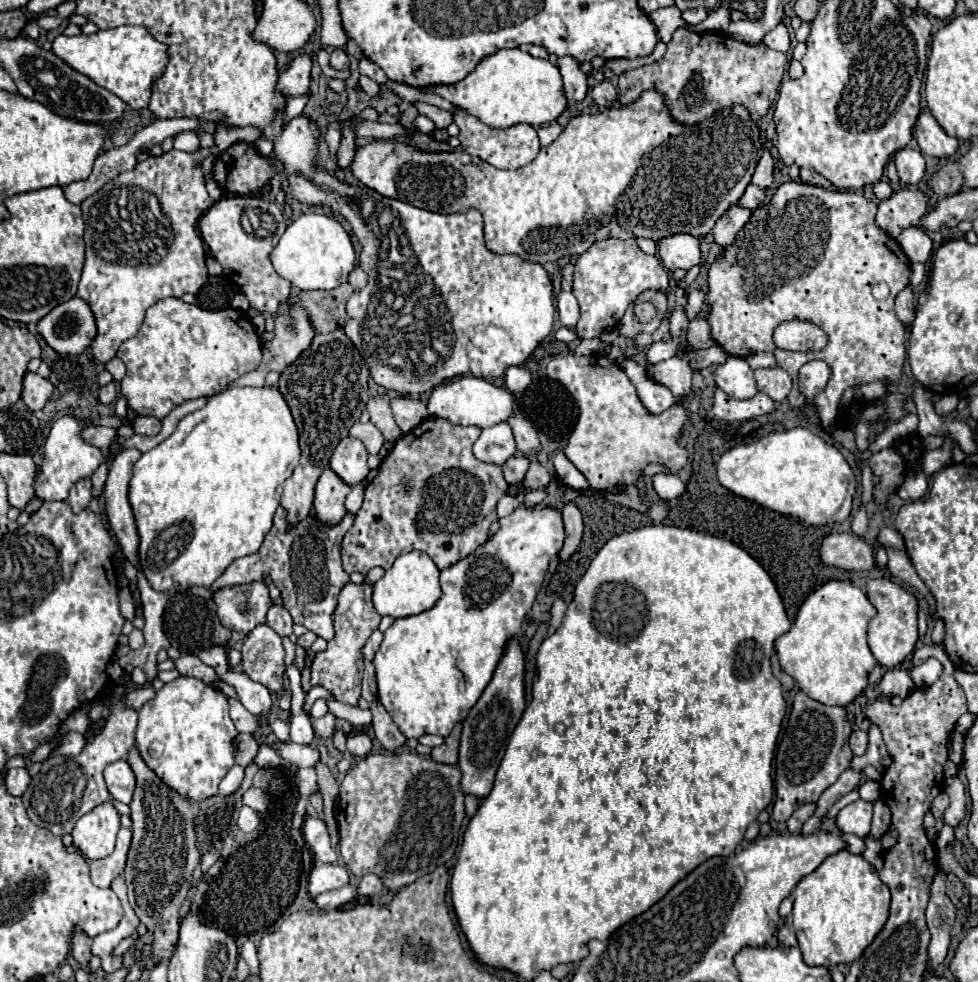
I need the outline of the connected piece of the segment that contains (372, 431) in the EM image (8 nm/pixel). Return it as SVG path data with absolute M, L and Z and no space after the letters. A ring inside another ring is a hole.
M356 422L352 428L350 428L350 436L352 438L359 438L364 444L368 454L378 455L378 450L382 448L384 444L384 438L380 434L380 430L372 424L372 422Z

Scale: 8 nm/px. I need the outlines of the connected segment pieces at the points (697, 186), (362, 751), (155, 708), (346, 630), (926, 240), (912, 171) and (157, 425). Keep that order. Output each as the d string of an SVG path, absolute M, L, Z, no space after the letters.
M644 92L636 102L632 102L630 106L624 106L624 108L608 108L600 114L592 114L592 116L574 116L568 126L562 130L562 134L546 148L540 148L538 156L522 166L522 168L516 168L516 170L498 170L494 166L490 166L488 162L480 160L478 156L470 156L466 154L464 150L452 150L452 152L418 152L414 150L412 146L408 144L398 144L394 140L388 140L388 142L372 142L368 146L362 146L356 150L356 156L350 164L354 176L366 184L368 188L380 192L382 196L386 198L396 198L396 200L402 200L402 202L408 202L416 208L424 208L424 210L430 210L430 212L440 212L440 214L456 214L456 212L468 212L470 208L476 208L482 218L484 218L484 244L490 252L494 254L516 254L520 256L522 260L530 260L530 262L538 262L538 264L546 264L546 262L554 262L562 256L576 256L576 254L582 254L586 252L596 240L604 240L608 238L610 234L626 240L630 236L638 238L638 236L646 236L646 238L654 238L654 240L660 240L664 236L670 236L670 234L678 234L678 232L686 232L686 234L692 234L696 238L700 236L706 236L712 232L716 220L732 206L740 200L740 196L744 194L748 182L752 180L752 174L754 174L754 168L758 164L762 156L762 142L760 142L760 130L758 126L750 120L750 114L744 106L734 106L732 110L722 110L718 112L716 116L704 120L702 124L696 124L696 126L684 126L684 124L678 124L670 118L666 106L664 106L664 100L658 92Z
M352 734L348 736L348 752L354 758L364 758L372 750L372 740L366 734Z
M186 676L164 684L164 688L156 692L156 698L140 708L134 732L138 752L148 768L152 768L168 788L194 802L214 796L220 780L234 766L236 734L228 716L226 696L204 682Z
M348 582L338 596L338 606L334 610L334 630L336 636L328 642L328 648L324 652L318 652L312 660L310 668L310 684L312 686L322 686L326 688L336 700L346 702L350 706L358 704L358 698L361 696L362 673L363 668L362 646L370 638L370 634L378 628L382 616L374 610L372 604L372 586L362 582L354 584Z
M906 228L896 240L902 246L904 254L910 258L910 262L928 262L930 260L932 240L926 232L922 232L918 228Z
M902 148L894 156L894 162L896 162L896 168L898 168L902 184L918 184L924 178L924 174L926 174L924 156L918 150Z
M138 416L132 422L132 428L136 434L144 434L144 436L156 436L162 428L162 420L154 418L154 416Z

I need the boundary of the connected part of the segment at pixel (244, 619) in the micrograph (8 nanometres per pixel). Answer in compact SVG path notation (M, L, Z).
M264 582L226 586L214 594L214 602L218 604L220 622L242 636L266 622L266 612L272 606Z

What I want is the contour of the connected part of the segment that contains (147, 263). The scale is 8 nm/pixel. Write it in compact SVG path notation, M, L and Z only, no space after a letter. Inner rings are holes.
M170 150L162 156L150 156L144 162L138 162L134 170L122 172L114 180L106 182L98 192L88 196L80 208L84 218L84 242L86 242L86 260L82 278L78 284L78 296L90 306L96 318L98 334L90 344L94 364L106 364L118 352L118 346L132 338L138 326L144 322L146 310L168 296L184 296L186 292L196 294L208 278L206 272L206 250L202 236L198 232L198 220L214 204L208 196L206 180L202 174L202 160L206 150L180 152Z

